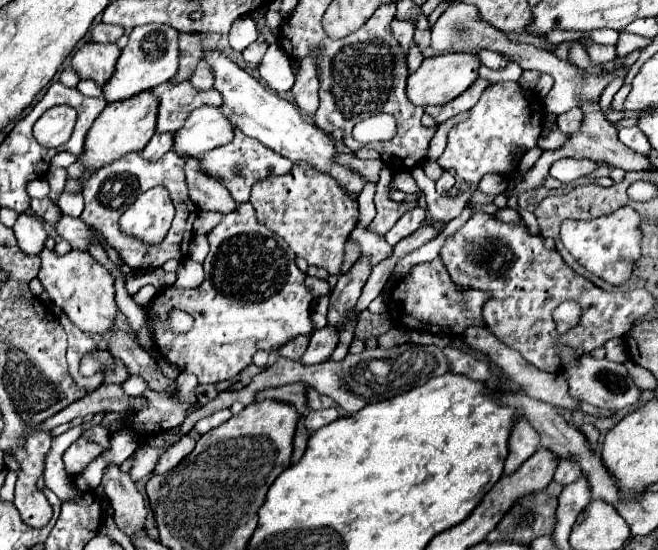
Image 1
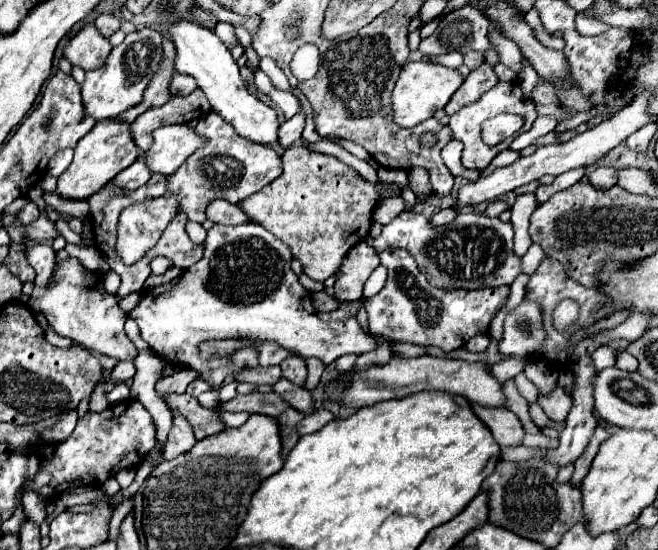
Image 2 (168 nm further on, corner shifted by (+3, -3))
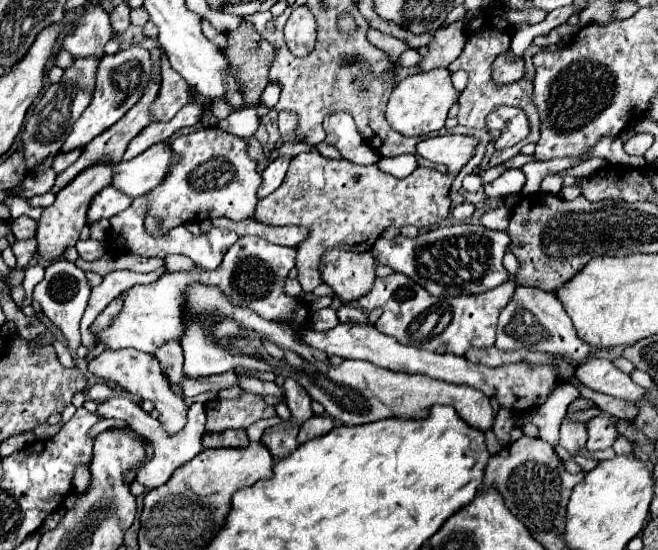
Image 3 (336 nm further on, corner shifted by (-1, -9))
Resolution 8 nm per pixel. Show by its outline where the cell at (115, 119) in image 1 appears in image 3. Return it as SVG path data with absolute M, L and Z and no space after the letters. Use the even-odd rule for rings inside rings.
M100 162L100 166L88 166L88 170L84 170L84 174L78 174L68 186L64 186L64 190L60 190L56 194L56 200L52 206L48 206L40 220L38 220L38 232L36 232L36 242L38 242L38 254L44 260L56 260L62 256L62 252L68 246L74 246L80 230L86 226L86 214L88 214L88 202L92 202L92 198L104 190L104 186L110 186L112 182L112 174L114 174L114 166L112 162Z

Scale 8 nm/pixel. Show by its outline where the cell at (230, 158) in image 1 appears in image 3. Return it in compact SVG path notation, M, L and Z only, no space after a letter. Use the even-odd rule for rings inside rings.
M208 126L204 130L178 136L172 140L172 150L180 156L180 162L174 164L166 176L166 180L156 186L156 190L148 192L148 202L150 202L150 214L146 216L144 228L148 234L154 238L170 232L176 226L182 226L186 222L200 222L200 220L210 220L216 216L224 216L230 220L242 220L250 218L254 212L254 206L258 202L258 190L262 184L262 174L258 172L258 162L248 156L248 142L240 136L234 136L218 126Z

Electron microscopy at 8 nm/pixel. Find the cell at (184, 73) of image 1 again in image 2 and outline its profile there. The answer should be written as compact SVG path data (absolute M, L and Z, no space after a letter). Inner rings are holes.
M164 38L162 40L162 46L164 46L164 60L156 72L156 76L152 76L148 88L144 90L144 98L142 102L136 106L136 108L130 108L128 112L116 116L116 120L122 120L122 122L128 122L132 124L132 120L136 120L142 112L150 110L150 106L162 106L170 100L170 92L168 92L168 84L170 84L170 78L174 74L174 68L172 68L172 60L176 56L176 50L172 48L172 40L170 38Z

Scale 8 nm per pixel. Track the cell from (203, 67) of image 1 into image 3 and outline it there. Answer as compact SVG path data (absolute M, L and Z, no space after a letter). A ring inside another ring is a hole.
M162 56L162 84L160 84L160 94L156 102L152 104L152 114L154 120L168 122L182 106L190 104L194 100L194 90L168 66L166 56Z

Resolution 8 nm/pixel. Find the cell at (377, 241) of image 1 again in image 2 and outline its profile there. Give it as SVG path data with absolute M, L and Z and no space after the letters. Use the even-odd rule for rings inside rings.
M384 250L380 252L380 260L388 268L388 282L376 296L364 298L362 304L368 312L370 332L374 336L384 336L388 340L436 346L444 352L458 350L466 346L466 342L476 334L486 334L492 314L502 302L506 302L510 294L508 286L452 292L434 288L428 284L426 276L416 268L416 262L406 250Z

